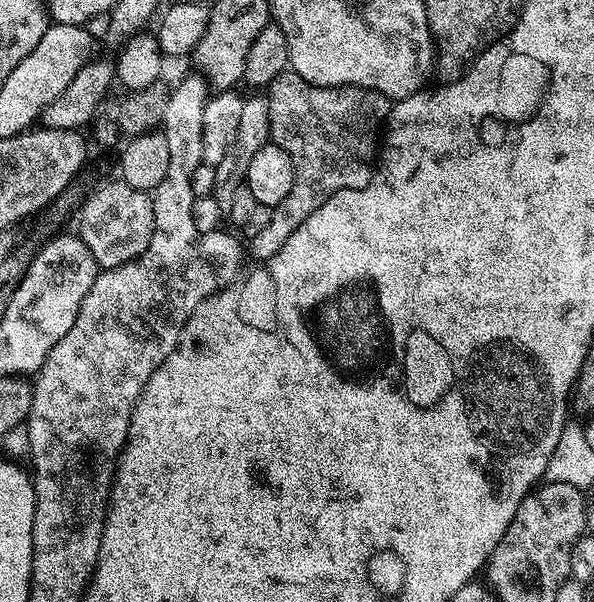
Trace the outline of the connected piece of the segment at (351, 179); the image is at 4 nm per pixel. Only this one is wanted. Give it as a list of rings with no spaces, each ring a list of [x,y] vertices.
[[[294,72],[278,75],[278,79],[266,86],[266,96],[270,107],[270,141],[271,144],[282,147],[286,155],[294,163],[296,178],[294,187],[282,203],[271,206],[266,227],[251,234],[246,249],[252,252],[252,257],[260,263],[266,263],[271,257],[276,257],[278,251],[284,249],[286,242],[291,241],[294,231],[314,215],[314,211],[324,208],[327,201],[338,195],[344,189],[363,189],[374,172],[374,162],[378,157],[378,146],[382,141],[382,130],[385,128],[388,115],[392,111],[393,102],[386,95],[373,89],[360,89],[357,85],[331,85],[322,87],[314,83],[306,83]]]

